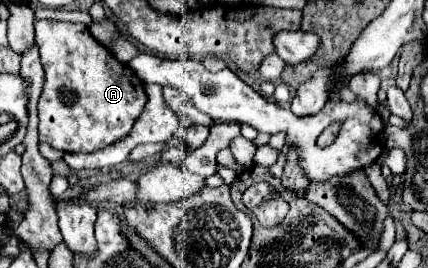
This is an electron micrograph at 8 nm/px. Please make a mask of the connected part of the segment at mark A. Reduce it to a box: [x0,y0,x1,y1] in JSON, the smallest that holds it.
[35,21,147,153]

